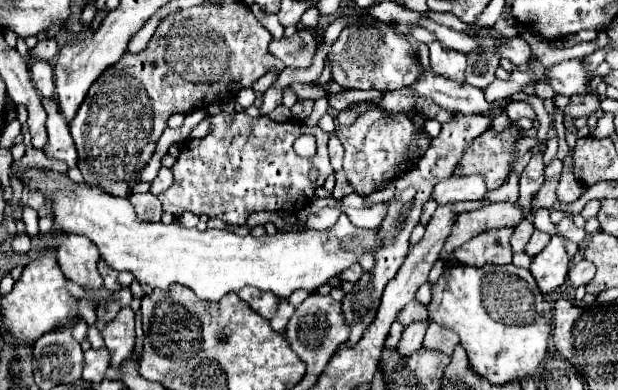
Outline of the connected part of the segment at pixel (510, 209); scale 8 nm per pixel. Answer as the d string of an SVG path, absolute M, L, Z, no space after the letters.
M490 203L482 209L460 213L458 225L454 225L454 235L446 241L446 247L442 249L442 255L450 251L450 247L460 247L462 243L470 241L482 231L498 229L498 227L516 227L524 219L524 209L520 203Z

